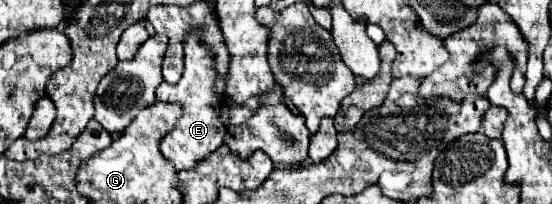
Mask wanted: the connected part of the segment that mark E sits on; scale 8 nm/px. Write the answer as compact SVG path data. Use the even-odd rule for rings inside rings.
M191 32L185 40L185 72L177 84L163 82L157 90L159 102L169 104L181 104L183 116L177 120L173 130L161 140L161 152L163 156L173 162L177 170L189 170L199 160L203 160L211 150L217 150L223 144L225 136L225 124L221 122L221 98L215 96L213 84L215 84L215 68L213 68L213 54L203 46L197 38L197 32Z

